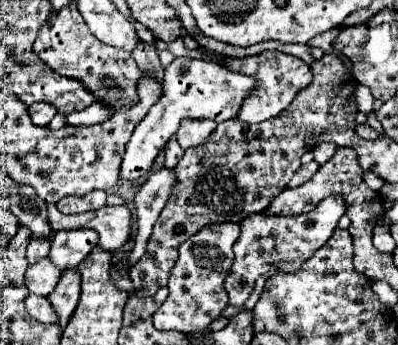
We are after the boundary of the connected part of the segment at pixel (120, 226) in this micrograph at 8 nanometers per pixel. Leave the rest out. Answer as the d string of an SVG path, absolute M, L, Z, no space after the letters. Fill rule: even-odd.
M49 204L47 210L53 232L71 228L93 228L99 232L99 246L111 252L119 250L131 236L131 210L127 206L103 206L95 212L61 214L55 204Z

